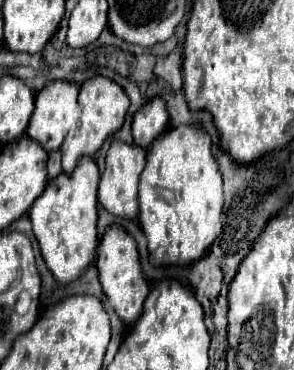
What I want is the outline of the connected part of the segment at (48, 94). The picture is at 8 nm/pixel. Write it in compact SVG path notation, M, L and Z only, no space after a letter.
M48 82L38 94L36 94L36 102L34 102L34 114L30 118L28 124L28 136L36 142L40 142L44 146L44 150L52 152L48 154L48 178L56 178L62 172L60 166L60 152L58 148L62 146L70 124L76 120L74 112L76 112L76 104L78 104L78 90L80 86L74 82Z

